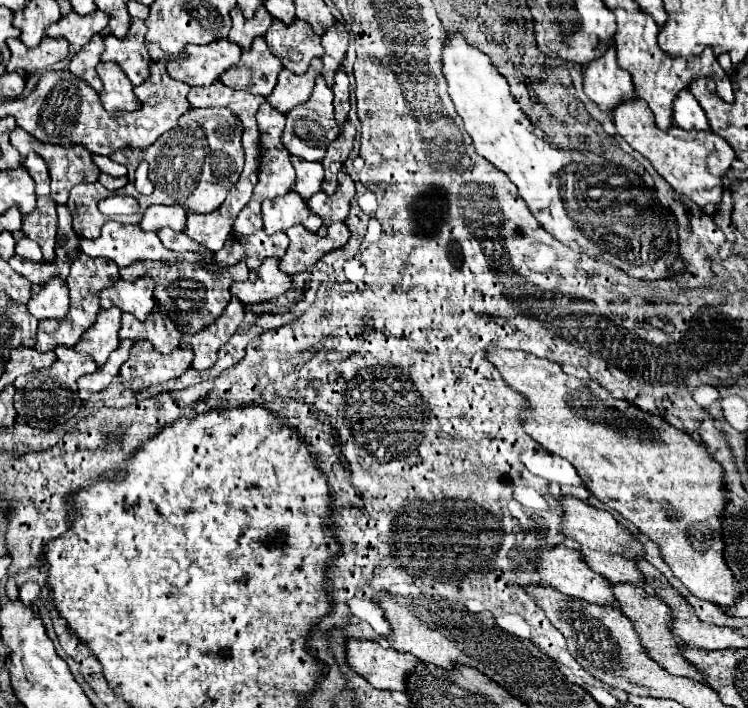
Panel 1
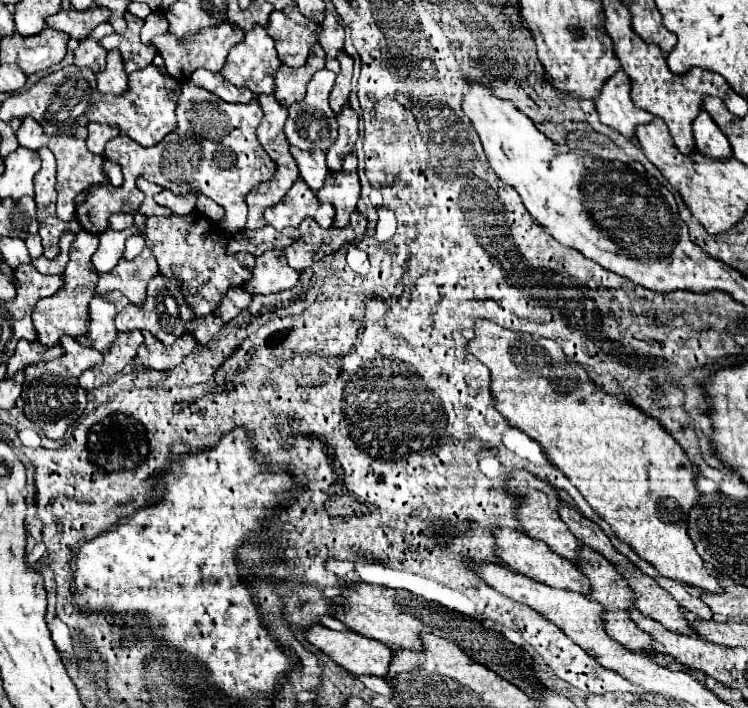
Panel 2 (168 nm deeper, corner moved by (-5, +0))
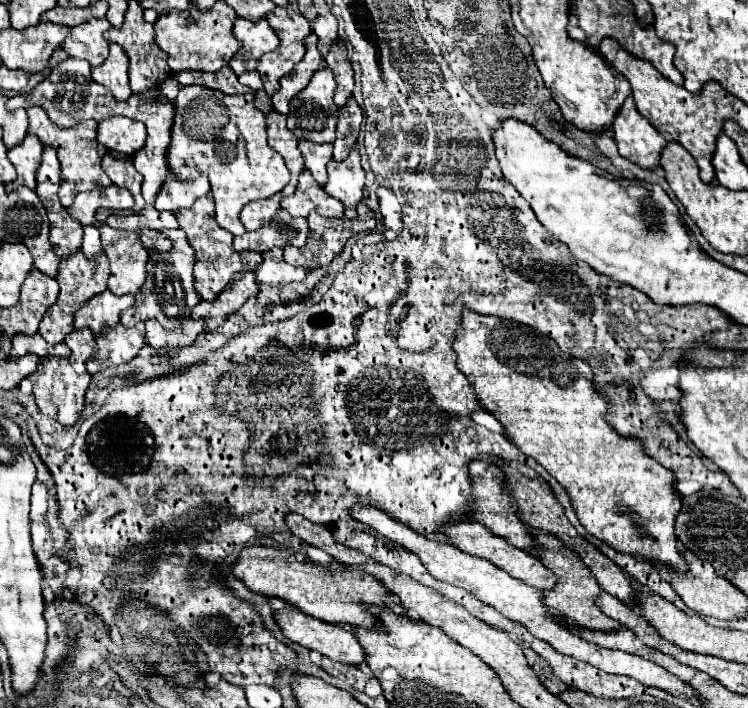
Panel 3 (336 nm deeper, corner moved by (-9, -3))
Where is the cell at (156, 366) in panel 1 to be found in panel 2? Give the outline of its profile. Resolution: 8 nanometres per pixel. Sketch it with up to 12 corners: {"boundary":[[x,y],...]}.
{"boundary":[[184,332],[174,346],[144,334],[144,366],[170,370],[196,348]]}

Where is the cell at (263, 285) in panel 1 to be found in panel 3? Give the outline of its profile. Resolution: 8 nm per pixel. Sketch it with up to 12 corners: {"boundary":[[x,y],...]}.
{"boundary":[[282,249],[262,253],[256,267],[260,285],[302,281],[306,269],[282,259]]}

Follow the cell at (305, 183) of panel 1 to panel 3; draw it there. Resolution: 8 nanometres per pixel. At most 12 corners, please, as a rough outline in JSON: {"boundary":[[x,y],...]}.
{"boundary":[[308,143],[298,149],[314,179],[324,185],[326,165],[332,159],[332,143]]}

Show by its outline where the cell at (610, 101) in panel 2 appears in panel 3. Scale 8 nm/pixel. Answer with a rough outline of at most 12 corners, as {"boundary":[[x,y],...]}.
{"boundary":[[628,97],[614,121],[622,157],[660,167],[666,139]]}

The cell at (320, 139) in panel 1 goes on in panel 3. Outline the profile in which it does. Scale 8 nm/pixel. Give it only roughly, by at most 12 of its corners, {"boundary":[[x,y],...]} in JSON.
{"boundary":[[328,67],[292,99],[288,129],[332,143],[338,107]]}

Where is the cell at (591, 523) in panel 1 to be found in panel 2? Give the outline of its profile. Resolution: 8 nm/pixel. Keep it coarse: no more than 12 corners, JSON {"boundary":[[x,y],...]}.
{"boundary":[[516,470],[508,490],[524,496],[522,530],[576,560],[584,546],[560,520],[560,494]]}

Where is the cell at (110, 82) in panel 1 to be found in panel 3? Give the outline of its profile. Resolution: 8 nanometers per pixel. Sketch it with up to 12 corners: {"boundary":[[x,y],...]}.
{"boundary":[[110,43],[108,59],[92,67],[92,79],[118,101],[132,95],[128,55]]}

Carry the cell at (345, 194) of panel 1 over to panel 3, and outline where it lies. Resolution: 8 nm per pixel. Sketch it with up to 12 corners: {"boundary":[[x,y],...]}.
{"boundary":[[358,149],[328,163],[324,191],[340,199],[346,217],[362,201],[364,169]]}

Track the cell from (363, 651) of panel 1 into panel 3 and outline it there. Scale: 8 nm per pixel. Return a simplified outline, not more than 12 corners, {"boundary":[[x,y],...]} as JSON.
{"boundary":[[298,609],[274,611],[292,643],[356,665],[364,649],[344,625]]}

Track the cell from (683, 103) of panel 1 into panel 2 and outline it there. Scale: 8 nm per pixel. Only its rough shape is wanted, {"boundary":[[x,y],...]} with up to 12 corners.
{"boundary":[[708,116],[692,122],[696,148],[710,158],[728,158],[728,138]]}

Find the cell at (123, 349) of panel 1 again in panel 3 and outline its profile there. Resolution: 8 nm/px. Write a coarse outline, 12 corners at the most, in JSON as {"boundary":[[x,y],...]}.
{"boundary":[[122,323],[96,337],[94,373],[128,363],[142,349],[144,323]]}

